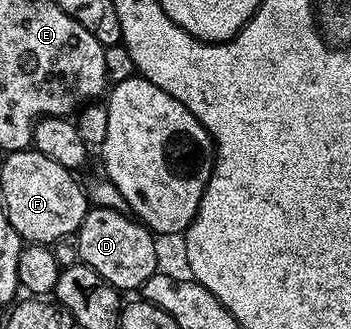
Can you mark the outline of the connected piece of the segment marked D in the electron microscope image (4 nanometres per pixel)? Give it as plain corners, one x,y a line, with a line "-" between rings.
87,208
84,223
80,223
76,234
81,264
92,267
113,289
141,290
142,284
151,275
159,272
158,245
155,234
141,221
120,211

